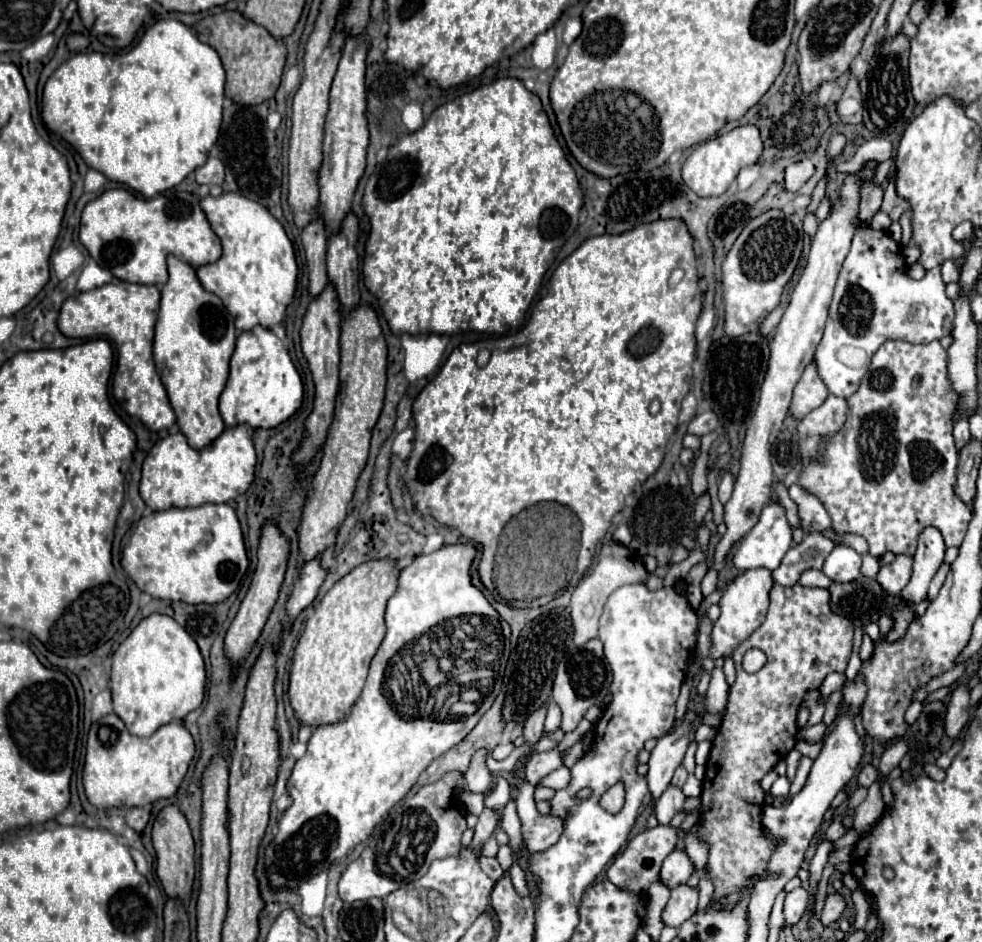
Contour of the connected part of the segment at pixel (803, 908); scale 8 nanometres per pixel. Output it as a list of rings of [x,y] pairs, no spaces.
[[[798,887],[798,889],[794,889],[792,893],[788,893],[788,895],[786,895],[786,901],[784,901],[786,923],[788,923],[788,925],[798,923],[800,917],[808,911],[810,901],[812,901],[812,895],[810,895],[810,891],[804,889],[804,887]]]

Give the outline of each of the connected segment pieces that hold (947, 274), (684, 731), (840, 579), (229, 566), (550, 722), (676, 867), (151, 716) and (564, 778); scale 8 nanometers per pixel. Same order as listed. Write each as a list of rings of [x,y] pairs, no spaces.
[[[948,259],[946,263],[942,263],[942,279],[946,283],[948,281],[958,281],[958,275],[960,275],[960,271],[958,271],[958,267],[956,267],[956,263],[952,259]]]
[[[686,711],[680,723],[676,725],[676,729],[656,741],[656,747],[652,749],[652,757],[648,761],[650,771],[646,775],[652,797],[662,795],[662,791],[670,785],[676,767],[682,763],[690,743],[690,729],[694,719],[696,719],[696,711]]]
[[[846,545],[834,547],[834,551],[828,555],[826,563],[826,575],[834,583],[850,583],[856,577],[860,577],[860,567],[862,567],[862,557]]]
[[[208,503],[186,509],[174,507],[136,521],[124,539],[120,563],[138,589],[152,597],[216,605],[238,589],[248,569],[248,555],[234,507]]]
[[[550,699],[548,701],[548,715],[546,715],[546,723],[544,723],[544,733],[552,733],[560,727],[560,719],[562,719],[562,713],[558,711],[558,705]]]
[[[674,849],[664,865],[662,865],[662,871],[660,871],[660,881],[666,885],[666,887],[676,887],[680,883],[686,883],[694,873],[694,865],[690,863],[690,857],[686,855],[686,851],[682,849]]]
[[[154,613],[142,619],[138,627],[126,637],[126,641],[114,651],[110,687],[112,687],[114,713],[126,723],[128,731],[138,737],[150,737],[158,727],[174,719],[184,719],[190,711],[202,705],[206,691],[206,665],[196,641],[184,627],[178,625],[168,615]]]
[[[562,765],[560,769],[552,771],[550,775],[546,775],[540,785],[544,787],[552,787],[552,789],[564,789],[570,783],[570,769],[566,765]]]

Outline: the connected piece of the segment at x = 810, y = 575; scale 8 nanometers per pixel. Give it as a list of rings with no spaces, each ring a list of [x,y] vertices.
[[[810,569],[810,571],[804,571],[800,577],[802,587],[828,589],[831,583],[832,581],[821,570]]]

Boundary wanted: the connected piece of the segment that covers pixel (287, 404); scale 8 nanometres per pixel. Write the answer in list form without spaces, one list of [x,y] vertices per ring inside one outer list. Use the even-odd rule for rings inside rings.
[[[264,327],[240,333],[230,361],[230,377],[224,393],[220,395],[220,413],[226,427],[248,425],[252,429],[274,429],[300,409],[302,397],[302,379],[286,345]]]

